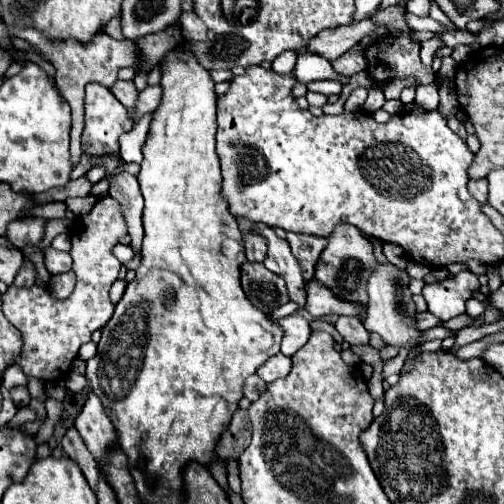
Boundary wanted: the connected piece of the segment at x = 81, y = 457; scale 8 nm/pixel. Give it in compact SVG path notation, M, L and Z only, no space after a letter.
M70 427L70 429L66 431L66 435L62 437L62 449L64 449L64 453L66 453L70 459L74 459L74 461L80 465L84 477L88 479L90 487L94 489L94 487L96 487L96 479L98 479L96 461L94 461L94 457L90 455L86 443L82 443L82 437L78 435L78 431L76 431L74 427Z

